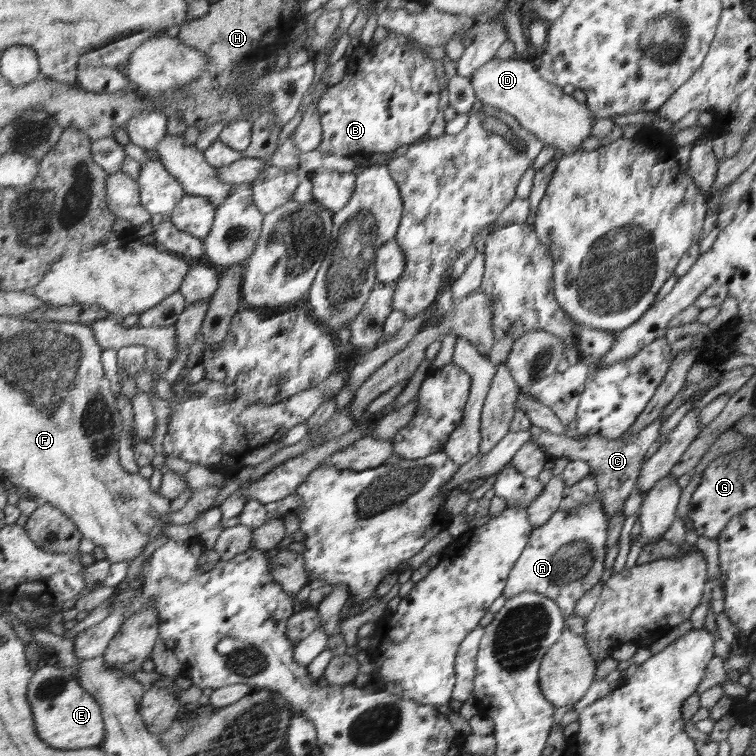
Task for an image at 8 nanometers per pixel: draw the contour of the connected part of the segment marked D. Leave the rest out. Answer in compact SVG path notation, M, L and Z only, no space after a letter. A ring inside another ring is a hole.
M496 58L470 78L475 100L479 99L483 104L490 104L515 116L526 130L543 141L543 146L553 146L569 155L577 150L594 130L594 116L587 104L580 104L572 95L564 94L562 88L544 80L537 64L528 59Z

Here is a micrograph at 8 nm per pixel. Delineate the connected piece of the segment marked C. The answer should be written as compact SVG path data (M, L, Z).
M658 417L655 422L643 428L638 434L633 434L629 438L609 439L600 434L586 435L584 439L574 439L560 434L554 434L543 431L532 435L529 440L536 446L539 446L549 457L553 459L559 456L569 456L571 460L584 460L589 464L592 472L594 472L597 484L597 490L602 494L602 500L605 512L607 512L608 520L614 517L616 513L620 513L624 504L629 502L632 497L633 488L639 475L641 462L648 450L649 446L660 435L660 427L662 426L662 417Z

